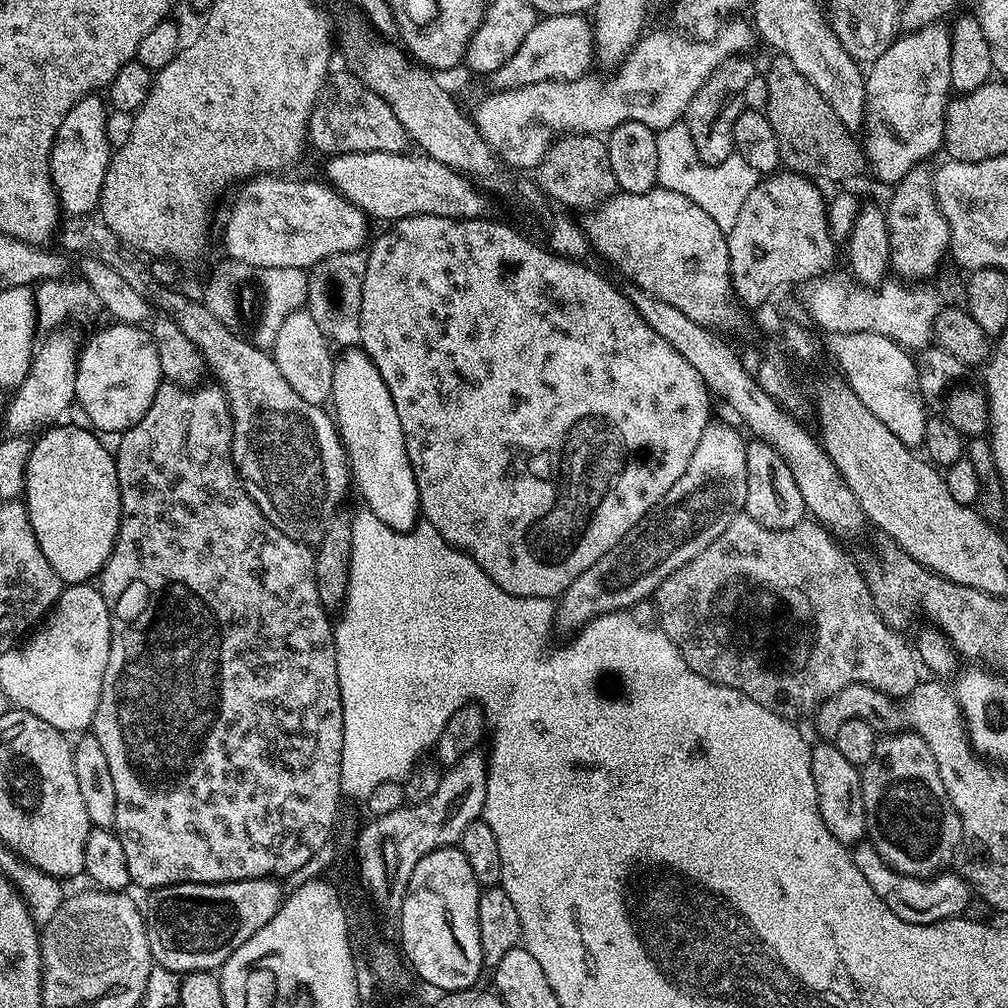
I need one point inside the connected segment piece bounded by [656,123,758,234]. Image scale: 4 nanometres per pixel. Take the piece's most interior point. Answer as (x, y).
(720, 189)

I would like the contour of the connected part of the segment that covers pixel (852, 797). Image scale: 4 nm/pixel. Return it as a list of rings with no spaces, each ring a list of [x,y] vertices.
[[[820,742],[812,748],[812,769],[814,790],[818,790],[818,810],[826,830],[846,846],[861,843],[866,836],[866,810],[862,802],[860,768],[852,765],[832,742]]]

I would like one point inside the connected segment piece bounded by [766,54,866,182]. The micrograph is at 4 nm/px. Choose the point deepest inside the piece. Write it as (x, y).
(811, 141)

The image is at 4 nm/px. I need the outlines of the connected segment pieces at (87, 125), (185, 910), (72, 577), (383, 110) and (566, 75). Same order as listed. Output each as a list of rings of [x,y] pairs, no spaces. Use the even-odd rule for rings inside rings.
[[[103,95],[83,96],[77,104],[62,118],[62,126],[58,126],[58,134],[54,138],[52,153],[48,159],[48,177],[52,180],[52,189],[56,192],[56,200],[68,216],[87,216],[97,211],[102,182],[106,178],[108,163],[112,161],[113,145],[108,145],[108,112]]]
[[[231,880],[225,884],[172,884],[151,893],[143,909],[152,959],[170,972],[219,969],[251,935],[274,918],[282,903],[281,881]]]
[[[63,424],[49,427],[45,436],[35,437],[24,471],[22,500],[28,509],[30,526],[38,538],[38,546],[42,554],[46,554],[46,562],[54,566],[65,585],[71,586],[91,581],[112,553],[120,529],[120,487],[116,457],[100,441],[103,439],[87,427],[75,428],[72,424]]]
[[[351,70],[343,71],[333,71],[316,96],[316,105],[308,115],[308,144],[334,156],[343,152],[404,152],[410,141],[394,110]]]
[[[580,14],[541,15],[516,53],[497,72],[491,73],[490,80],[496,83],[493,85],[497,89],[521,88],[534,82],[576,80],[585,75],[594,62],[594,45],[592,24],[584,19]]]

